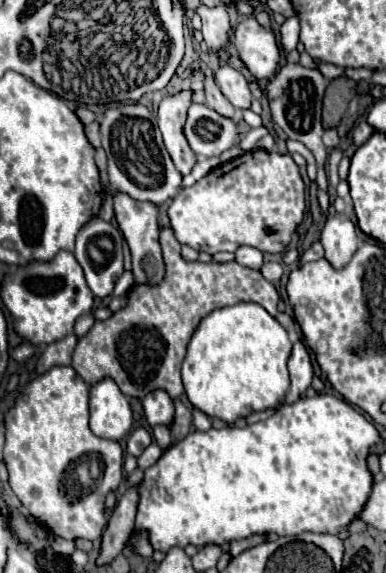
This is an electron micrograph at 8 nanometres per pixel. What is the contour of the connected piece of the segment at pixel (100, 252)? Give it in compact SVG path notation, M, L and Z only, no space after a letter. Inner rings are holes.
M95 217L87 225L83 225L83 229L79 231L73 253L75 253L77 263L85 271L85 279L87 279L87 285L93 291L93 295L97 295L99 299L109 295L113 291L115 281L123 273L123 235L121 235L121 231L117 227L113 227L111 223Z

